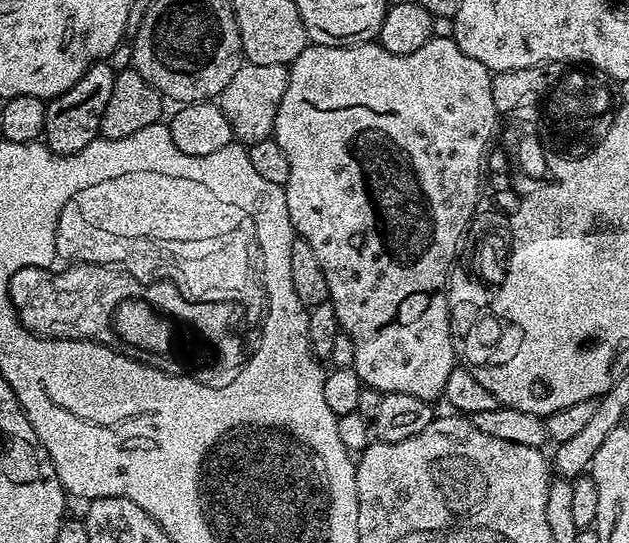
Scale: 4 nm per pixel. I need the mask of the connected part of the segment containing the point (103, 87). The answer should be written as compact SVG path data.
M95 63L85 71L83 78L79 78L79 82L75 82L75 86L71 86L71 90L46 103L43 142L56 156L75 154L98 139L103 110L107 106L107 98L111 98L114 75L109 63Z

